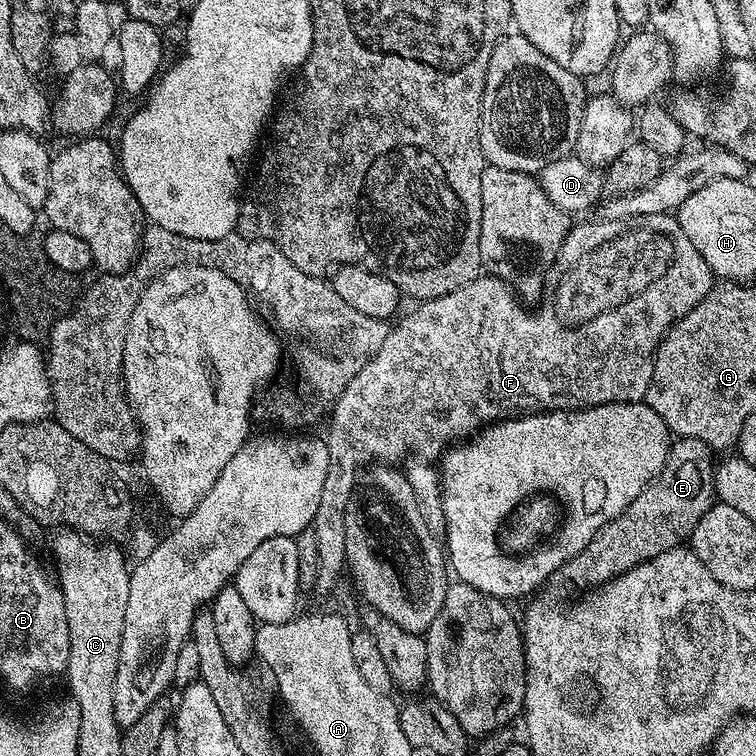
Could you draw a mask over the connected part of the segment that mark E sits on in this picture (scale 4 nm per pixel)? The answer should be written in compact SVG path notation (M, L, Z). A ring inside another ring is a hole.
M675 437L668 445L668 457L662 466L662 470L626 506L626 510L618 518L614 518L606 526L602 526L596 537L588 543L574 558L570 558L560 567L559 579L569 580L579 590L590 590L595 586L607 584L615 576L621 576L629 572L635 564L641 564L647 560L653 560L658 554L662 554L671 548L679 548L691 537L694 526L710 510L716 500L716 464L714 463L713 449L706 442L698 442L698 438Z

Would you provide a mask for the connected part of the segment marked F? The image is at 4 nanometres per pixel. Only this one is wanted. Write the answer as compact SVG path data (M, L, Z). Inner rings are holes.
M650 214L649 216L635 216L634 218L626 218L625 220L605 220L597 218L593 224L580 224L569 227L568 237L562 242L560 253L556 255L556 262L550 269L550 287L545 291L542 299L539 301L537 312L531 312L531 307L525 306L520 297L512 291L512 288L504 280L499 280L497 276L481 274L472 280L466 286L462 286L458 290L454 290L450 294L442 294L442 298L434 298L433 300L425 300L415 305L416 309L401 322L397 328L391 327L386 334L386 342L382 342L382 346L378 346L378 354L374 354L374 358L370 358L370 362L366 362L366 366L362 366L362 370L358 370L358 374L354 374L354 378L350 378L350 382L341 390L339 396L336 397L332 408L332 421L328 424L328 433L326 439L328 442L328 453L330 454L330 466L326 466L326 482L322 486L322 499L318 501L318 514L314 514L312 519L312 529L318 538L318 558L320 559L318 566L318 582L315 586L315 591L321 594L327 594L341 583L340 575L345 575L348 559L346 558L346 506L350 502L350 494L356 485L356 478L361 471L368 467L369 464L383 462L393 466L399 465L411 453L411 448L415 455L421 460L435 461L437 458L443 457L449 447L457 442L463 441L465 438L471 438L480 431L481 428L489 424L497 424L499 420L510 420L525 414L535 414L537 412L567 412L569 410L579 410L582 408L593 408L594 406L602 406L603 404L639 404L647 397L650 386L652 385L652 375L654 374L654 362L656 361L656 351L660 349L660 341L664 335L671 330L672 325L683 318L690 310L694 310L694 306L698 306L698 302L702 302L702 298L706 298L706 294L710 294L710 290L714 287L714 277L710 266L706 266L706 258L702 258L702 254L698 254L698 250L694 250L694 245L691 244L690 238L686 238L686 234L682 234L682 226L676 221L675 215L672 214Z

